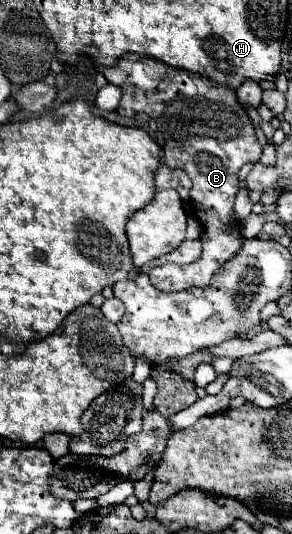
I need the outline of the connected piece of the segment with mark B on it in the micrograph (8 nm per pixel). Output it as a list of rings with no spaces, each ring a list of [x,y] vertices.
[[[126,53],[112,67],[96,65],[96,69],[108,79],[108,83],[124,89],[118,105],[120,115],[132,117],[136,113],[148,113],[152,119],[160,121],[160,131],[166,141],[164,163],[168,167],[184,169],[192,179],[190,199],[194,203],[196,217],[204,227],[200,237],[204,251],[202,259],[186,267],[154,267],[150,271],[150,281],[162,291],[182,291],[208,285],[218,265],[222,265],[224,259],[230,259],[244,241],[234,219],[234,197],[238,193],[240,167],[244,163],[256,163],[262,155],[262,145],[256,139],[252,119],[240,105],[232,87],[214,83],[212,79],[192,71],[170,67],[156,59]]]

